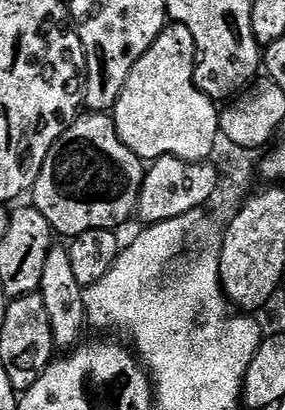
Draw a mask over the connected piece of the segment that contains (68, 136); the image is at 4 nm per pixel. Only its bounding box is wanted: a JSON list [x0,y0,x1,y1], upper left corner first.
[32,112,146,238]

